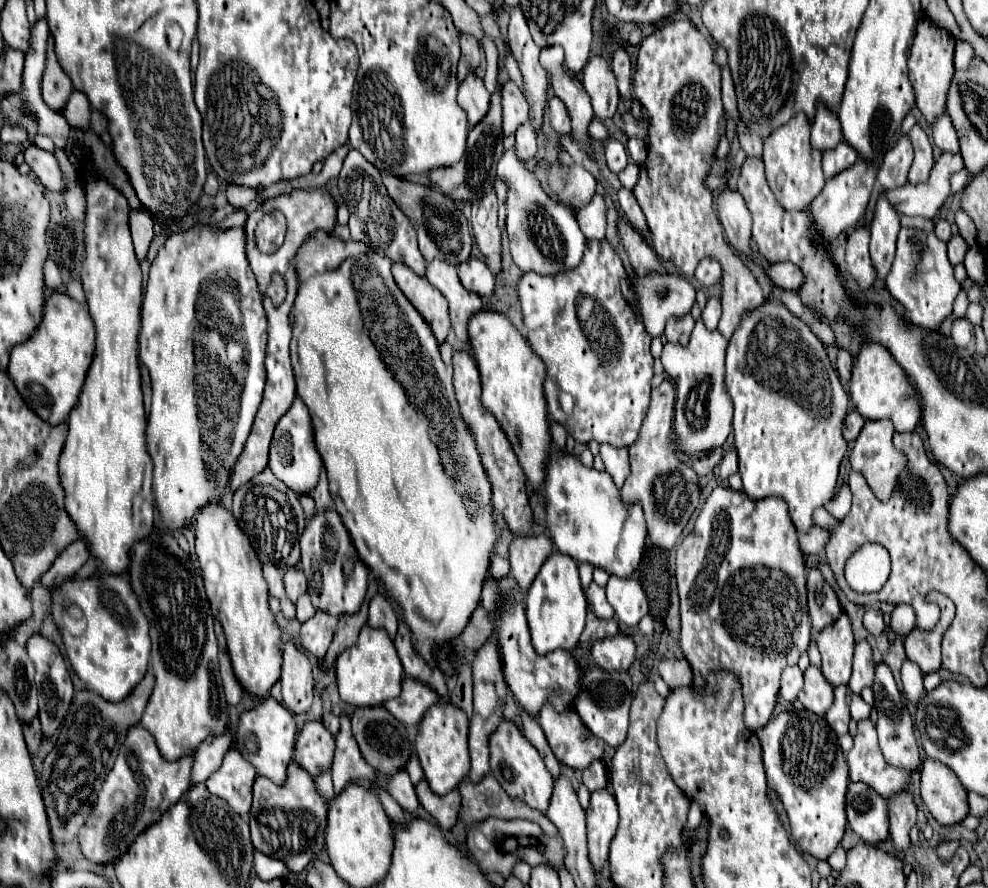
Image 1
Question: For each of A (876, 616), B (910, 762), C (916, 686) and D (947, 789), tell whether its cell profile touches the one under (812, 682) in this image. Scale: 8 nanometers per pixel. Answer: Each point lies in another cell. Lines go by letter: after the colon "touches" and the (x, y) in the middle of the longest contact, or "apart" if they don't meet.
A: apart
B: apart
C: apart
D: apart

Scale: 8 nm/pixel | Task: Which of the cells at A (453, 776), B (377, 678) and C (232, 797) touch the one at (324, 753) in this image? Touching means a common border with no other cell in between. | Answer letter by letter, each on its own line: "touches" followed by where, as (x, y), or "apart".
A: apart
B: apart
C: apart

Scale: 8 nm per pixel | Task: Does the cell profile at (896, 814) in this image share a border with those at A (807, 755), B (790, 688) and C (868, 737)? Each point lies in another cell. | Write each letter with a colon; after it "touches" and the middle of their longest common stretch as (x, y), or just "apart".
A: apart
B: apart
C: touches (896, 795)

